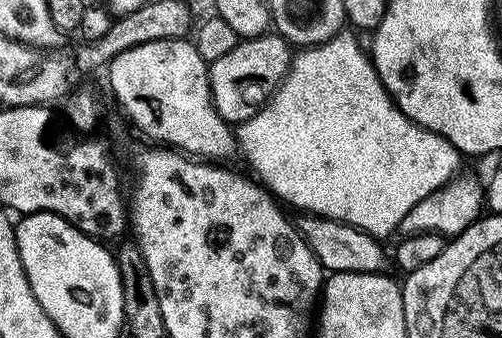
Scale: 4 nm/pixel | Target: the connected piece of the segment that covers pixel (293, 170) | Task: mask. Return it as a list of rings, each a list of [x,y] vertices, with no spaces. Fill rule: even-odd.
[[[341,32],[321,46],[301,49],[269,102],[250,120],[239,123],[235,135],[239,153],[256,169],[255,177],[281,203],[345,222],[384,240],[414,204],[457,177],[462,158],[442,135],[424,130],[397,108],[376,75],[369,51],[360,47],[355,33],[348,33],[352,32]]]

